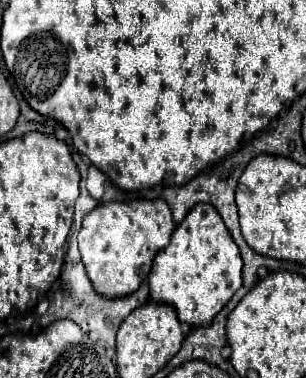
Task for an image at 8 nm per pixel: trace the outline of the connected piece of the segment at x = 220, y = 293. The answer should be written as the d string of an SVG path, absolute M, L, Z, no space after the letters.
M199 203L173 231L171 243L157 253L147 277L151 299L175 307L181 323L191 327L209 327L213 317L229 303L241 287L241 255L231 239L221 215L213 205Z

